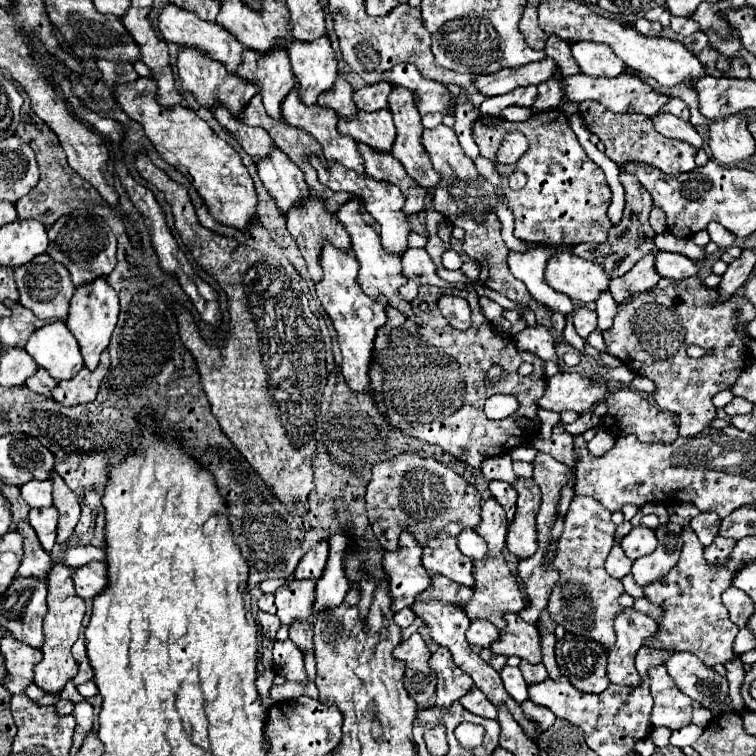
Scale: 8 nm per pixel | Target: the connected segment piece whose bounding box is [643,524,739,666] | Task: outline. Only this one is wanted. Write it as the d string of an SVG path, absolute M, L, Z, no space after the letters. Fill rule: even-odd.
M689 524L683 526L683 552L679 562L671 568L667 576L661 580L655 580L643 588L645 598L651 604L657 604L663 608L661 624L657 626L657 632L645 638L645 648L663 648L663 650L689 650L693 652L703 664L725 664L735 658L733 652L733 640L739 632L739 628L729 620L727 608L721 604L721 594L733 584L733 576L737 572L729 568L709 566L703 558L703 546L697 538L697 534L689 528Z

